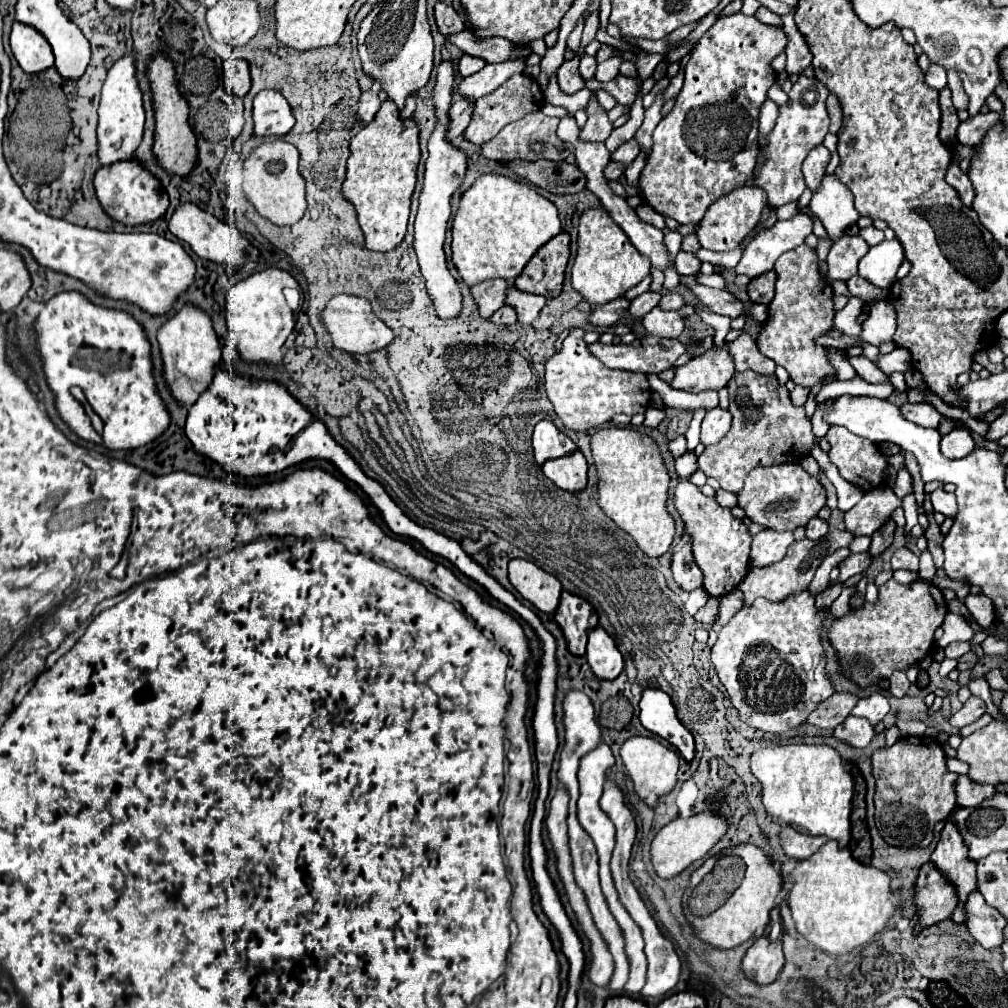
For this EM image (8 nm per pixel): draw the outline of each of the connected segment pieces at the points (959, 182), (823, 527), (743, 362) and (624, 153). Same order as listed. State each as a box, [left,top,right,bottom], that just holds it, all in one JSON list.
[[944,159,974,207],[806,519,828,541],[728,333,776,375],[612,139,640,167]]

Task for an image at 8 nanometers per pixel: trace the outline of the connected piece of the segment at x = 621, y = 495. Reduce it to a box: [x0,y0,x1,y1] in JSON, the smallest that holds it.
[590,429,674,557]

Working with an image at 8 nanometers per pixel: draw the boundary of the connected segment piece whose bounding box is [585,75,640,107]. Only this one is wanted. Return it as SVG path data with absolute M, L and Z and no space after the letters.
M618 75L616 79L612 79L612 81L608 81L607 83L601 83L595 78L592 78L586 81L585 86L592 92L600 89L606 90L620 105L632 107L632 103L636 101L638 89L640 89L640 81L636 77Z

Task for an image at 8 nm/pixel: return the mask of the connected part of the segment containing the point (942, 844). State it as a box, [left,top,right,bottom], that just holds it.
[930,819,978,925]

